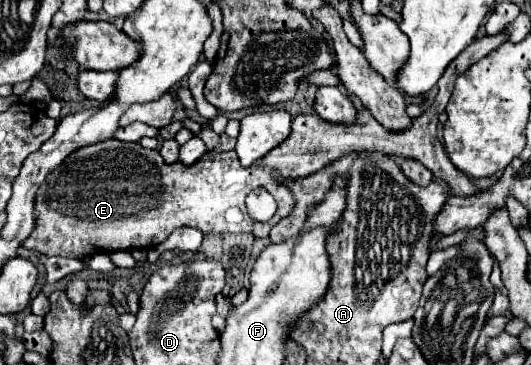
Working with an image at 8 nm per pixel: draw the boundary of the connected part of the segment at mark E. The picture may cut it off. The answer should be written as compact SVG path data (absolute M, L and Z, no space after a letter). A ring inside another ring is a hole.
M506 32L476 38L446 68L446 74L438 82L434 104L414 120L410 130L404 130L402 134L390 134L390 130L384 130L384 126L372 118L368 108L358 110L356 122L352 124L334 124L318 118L318 114L300 114L292 120L292 134L248 168L238 162L234 150L222 154L206 152L196 164L184 166L180 162L164 164L158 150L146 150L138 142L118 142L110 138L82 146L52 170L38 188L34 198L36 226L22 246L64 258L86 258L94 252L150 250L162 244L180 226L198 228L204 234L250 232L256 238L268 238L272 226L286 218L294 208L292 192L274 180L274 172L286 180L306 178L350 152L382 152L386 156L412 158L428 168L434 178L446 182L452 196L474 196L480 188L464 172L456 170L436 136L438 114L444 112L448 104L454 78L506 40ZM256 188L266 188L278 202L278 210L268 222L256 222L246 212L244 200Z

